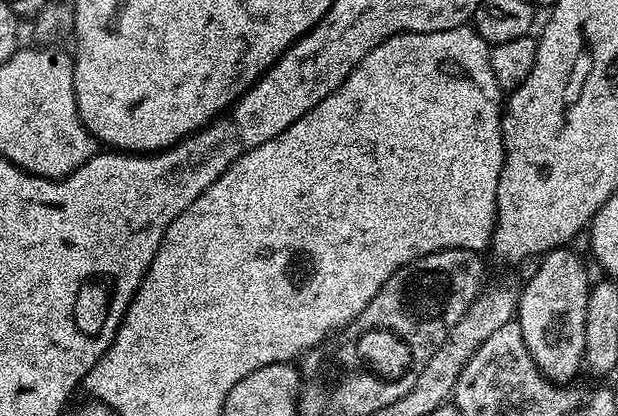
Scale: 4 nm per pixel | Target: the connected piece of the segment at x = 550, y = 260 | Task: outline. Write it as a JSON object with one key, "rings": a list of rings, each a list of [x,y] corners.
{"rings":[[[572,248],[549,250],[539,259],[540,274],[530,275],[520,290],[518,321],[522,340],[534,364],[552,382],[571,383],[584,366],[586,300],[590,289],[584,261]]]}

